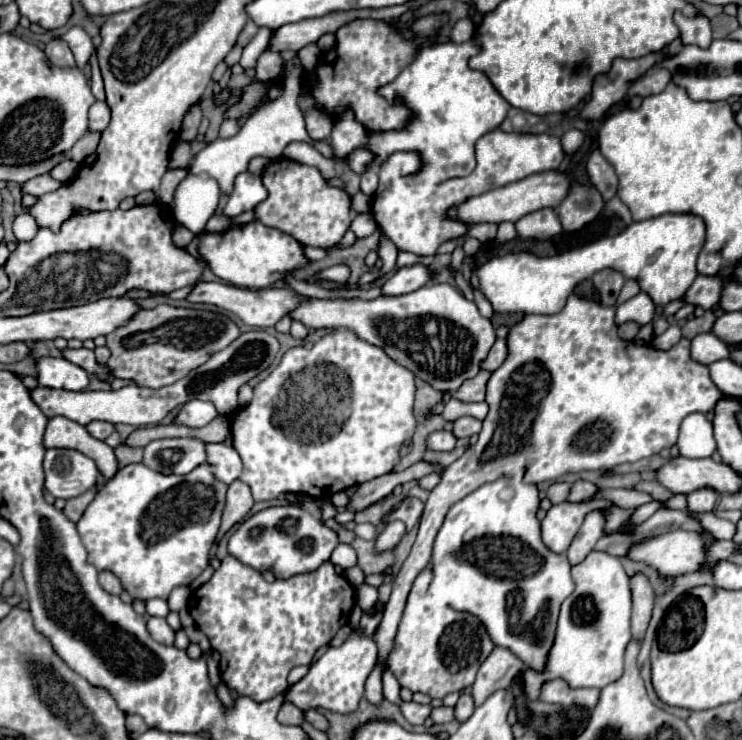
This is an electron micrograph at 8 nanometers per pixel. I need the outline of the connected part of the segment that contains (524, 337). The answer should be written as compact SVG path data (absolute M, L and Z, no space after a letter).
M572 295L568 297L560 313L524 315L520 323L510 327L506 337L508 357L504 359L500 369L490 375L486 385L486 403L490 411L482 421L478 441L470 445L460 459L444 469L442 481L430 491L430 499L424 505L414 547L394 579L390 601L386 603L382 621L372 635L378 645L378 661L366 681L364 693L366 699L372 701L372 705L380 705L380 701L384 701L382 675L388 669L388 653L392 651L410 587L416 575L428 565L436 533L440 531L448 509L456 501L460 501L460 497L466 497L488 481L496 481L496 477L514 477L520 469L524 469L524 481L540 483L556 481L566 473L602 471L622 463L634 463L658 455L662 449L670 449L672 445L676 445L678 427L686 415L708 413L722 397L720 389L716 389L714 381L710 379L708 365L692 359L688 339L682 339L668 351L654 349L652 345L638 345L636 341L626 341L618 335L618 325L614 319L616 309L618 305L604 307Z

